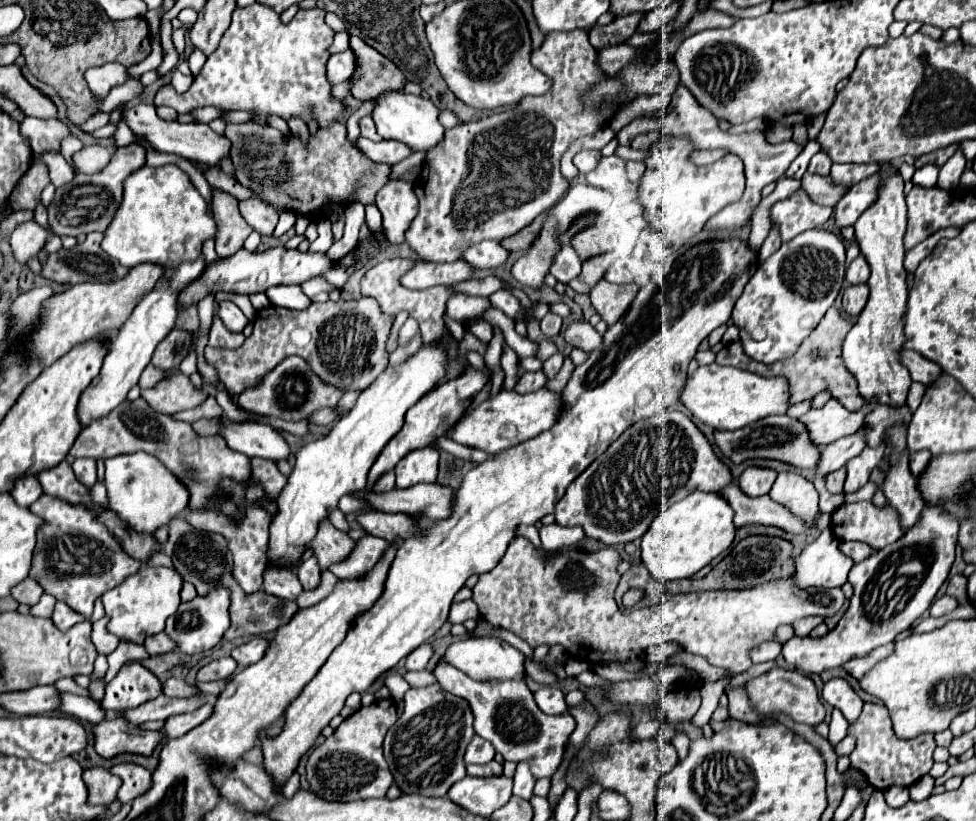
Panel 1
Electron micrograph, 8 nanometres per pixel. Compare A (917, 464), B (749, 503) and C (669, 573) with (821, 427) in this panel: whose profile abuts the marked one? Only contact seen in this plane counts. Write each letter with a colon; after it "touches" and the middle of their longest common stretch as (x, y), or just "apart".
A: apart
B: apart
C: apart

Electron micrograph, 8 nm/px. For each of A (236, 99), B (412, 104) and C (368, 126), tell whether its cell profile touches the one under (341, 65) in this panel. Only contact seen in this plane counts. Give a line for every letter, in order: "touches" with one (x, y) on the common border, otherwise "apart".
A: touches (326, 72)
B: apart
C: apart

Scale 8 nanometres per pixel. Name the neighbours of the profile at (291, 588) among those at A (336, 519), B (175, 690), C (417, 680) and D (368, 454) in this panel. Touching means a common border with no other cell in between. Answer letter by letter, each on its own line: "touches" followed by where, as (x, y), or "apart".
A: apart
B: apart
C: apart
D: touches (282, 564)

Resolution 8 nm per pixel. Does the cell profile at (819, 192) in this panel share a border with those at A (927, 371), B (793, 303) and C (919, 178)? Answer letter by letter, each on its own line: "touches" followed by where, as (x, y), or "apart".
A: apart
B: apart
C: apart

